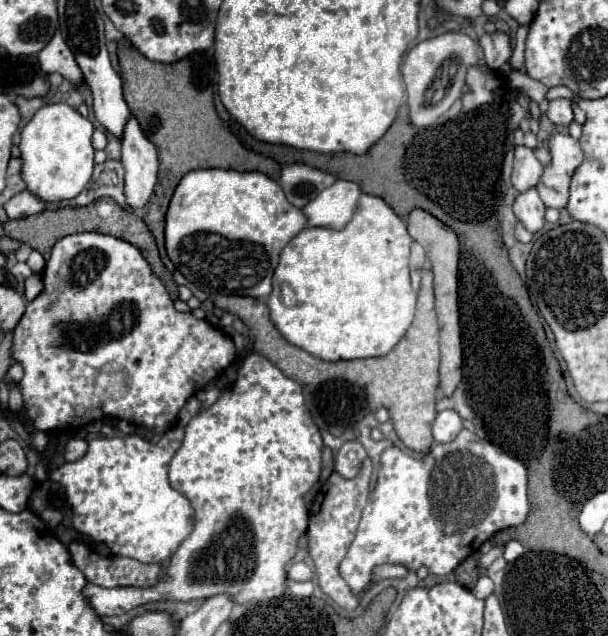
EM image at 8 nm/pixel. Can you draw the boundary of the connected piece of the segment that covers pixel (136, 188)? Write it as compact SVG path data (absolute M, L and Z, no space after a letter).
M135 118L127 122L121 146L121 162L125 168L125 198L133 210L141 210L157 182L157 150L145 138Z

